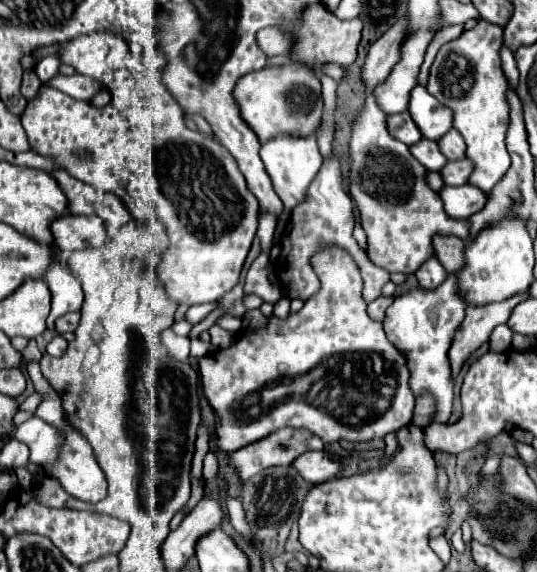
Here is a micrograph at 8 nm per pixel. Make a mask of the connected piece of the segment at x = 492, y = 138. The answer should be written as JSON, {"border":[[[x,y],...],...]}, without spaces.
{"border":[[[480,19],[476,27],[464,31],[458,39],[438,51],[426,85],[442,105],[452,109],[454,129],[466,141],[466,159],[474,163],[468,183],[482,189],[486,195],[490,195],[494,185],[510,167],[510,155],[504,143],[508,129],[508,107],[504,93],[508,89],[508,81],[500,67],[500,45],[502,27]]]}

